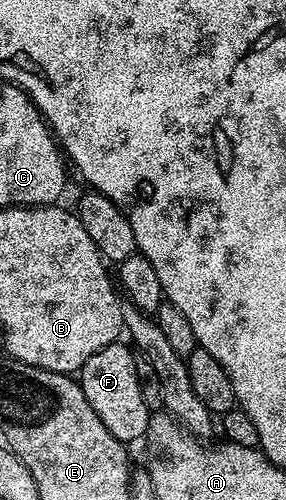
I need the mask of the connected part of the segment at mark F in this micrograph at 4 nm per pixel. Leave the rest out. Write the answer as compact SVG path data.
M114 343L103 347L103 351L95 351L87 363L79 371L79 384L83 395L87 395L87 403L99 415L103 427L115 435L115 439L132 443L146 436L149 431L151 410L143 399L141 380L137 374L137 357L128 344Z

